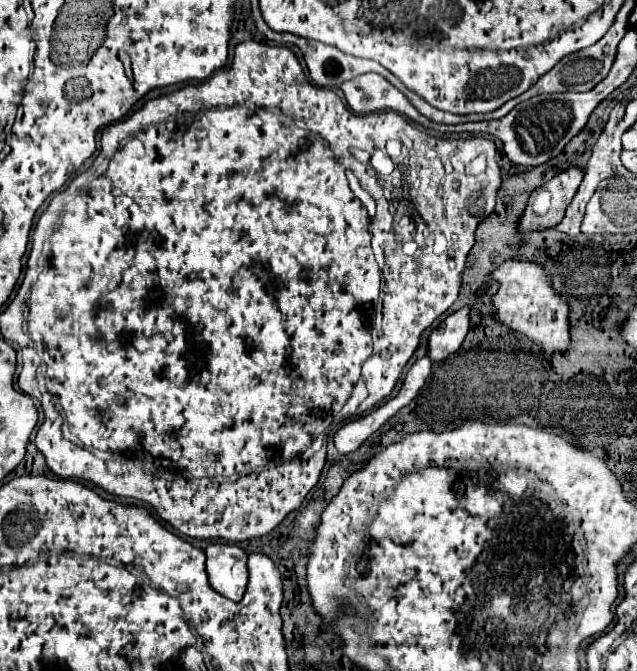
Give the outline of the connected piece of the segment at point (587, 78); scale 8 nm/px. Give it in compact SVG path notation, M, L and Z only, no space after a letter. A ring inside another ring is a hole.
M606 35L594 43L592 47L588 49L582 49L582 51L576 51L576 53L570 53L566 55L562 61L558 61L554 65L554 69L550 73L546 73L546 77L542 77L534 87L530 87L520 99L526 101L534 95L542 95L542 93L566 93L566 91L590 91L594 89L610 71L612 63L614 63L614 57L616 57L616 49L606 49Z

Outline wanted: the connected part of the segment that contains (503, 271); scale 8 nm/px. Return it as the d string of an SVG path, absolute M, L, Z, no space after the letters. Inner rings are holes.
M504 261L492 275L498 283L500 283L500 289L498 293L494 295L494 305L496 305L496 315L500 317L502 323L506 323L508 327L512 327L514 331L538 341L546 353L554 353L554 351L562 351L570 345L570 333L568 333L568 305L566 305L566 299L558 297L554 293L554 289L550 287L550 281L544 273L544 269L538 265L538 263L532 263L532 261Z

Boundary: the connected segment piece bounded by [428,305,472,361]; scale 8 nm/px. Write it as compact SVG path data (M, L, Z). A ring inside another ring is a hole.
M470 305L458 309L446 321L438 325L438 329L432 331L428 341L428 357L432 361L442 361L448 355L452 355L464 341L468 329L470 329Z

